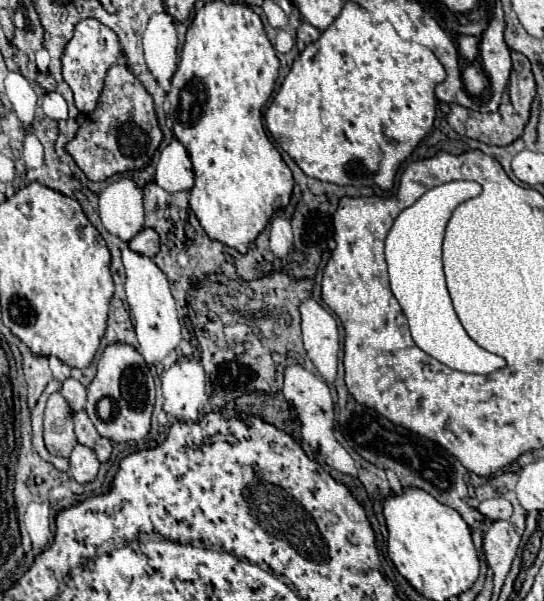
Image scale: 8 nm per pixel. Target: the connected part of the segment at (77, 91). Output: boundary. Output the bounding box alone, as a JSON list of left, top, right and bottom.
[63,18,121,114]

